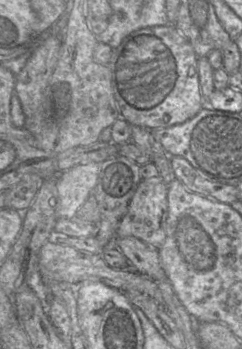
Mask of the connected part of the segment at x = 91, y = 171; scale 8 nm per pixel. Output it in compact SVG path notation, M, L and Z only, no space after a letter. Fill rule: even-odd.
M90 162L71 167L55 176L58 192L57 217L73 218L95 188L101 163Z

